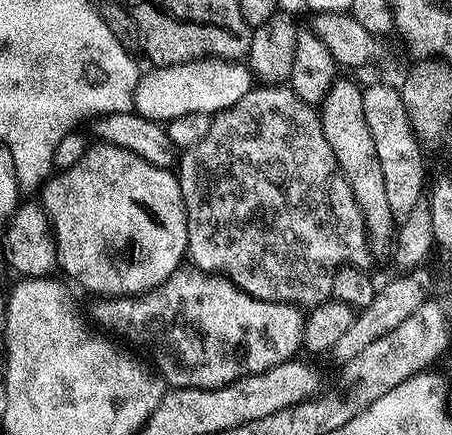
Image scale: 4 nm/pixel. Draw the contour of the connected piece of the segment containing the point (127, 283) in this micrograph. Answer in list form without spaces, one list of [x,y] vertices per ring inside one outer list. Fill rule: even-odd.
[[[116,141],[90,145],[79,164],[46,178],[40,194],[39,205],[49,218],[53,240],[57,243],[60,273],[65,273],[66,279],[74,278],[93,296],[145,294],[156,286],[162,286],[186,261],[189,249],[187,212],[176,173],[135,156],[135,152],[117,146]],[[109,250],[117,255],[109,258]]]

